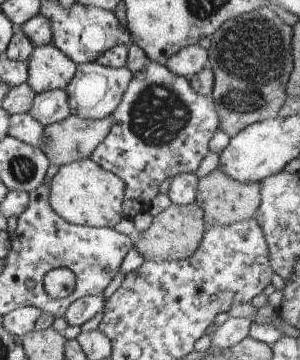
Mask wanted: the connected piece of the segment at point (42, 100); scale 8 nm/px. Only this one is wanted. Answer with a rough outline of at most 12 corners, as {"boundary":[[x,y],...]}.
{"boundary":[[67,92],[35,94],[28,113],[43,127],[71,114]]}

